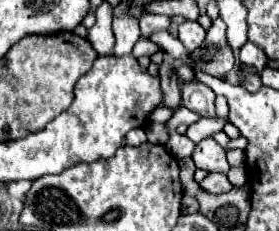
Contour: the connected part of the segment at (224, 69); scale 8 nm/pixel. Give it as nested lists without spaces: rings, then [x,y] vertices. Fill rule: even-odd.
[[[215,20],[213,26],[207,32],[205,42],[189,54],[195,68],[213,74],[213,76],[225,76],[233,66],[235,58],[225,38],[225,24],[223,20]]]

